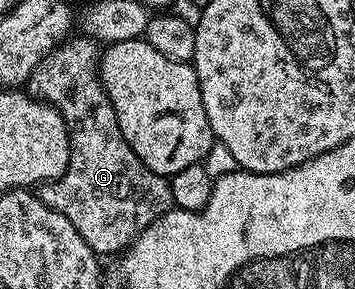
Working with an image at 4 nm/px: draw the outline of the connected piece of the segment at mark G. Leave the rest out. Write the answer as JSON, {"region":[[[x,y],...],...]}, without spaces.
{"region":[[[86,37],[78,38],[54,47],[40,61],[37,69],[33,69],[25,84],[26,90],[36,99],[51,104],[62,113],[67,130],[71,132],[71,160],[65,173],[60,179],[52,179],[50,183],[42,184],[37,194],[39,200],[49,205],[49,209],[57,209],[61,217],[69,220],[69,225],[73,225],[73,229],[81,233],[85,245],[89,245],[89,249],[93,249],[96,256],[118,256],[131,246],[136,235],[144,231],[153,220],[172,210],[171,185],[168,176],[150,171],[141,161],[141,157],[133,153],[129,141],[125,141],[121,125],[117,125],[117,113],[105,93],[103,82],[99,79],[100,44]]]}

